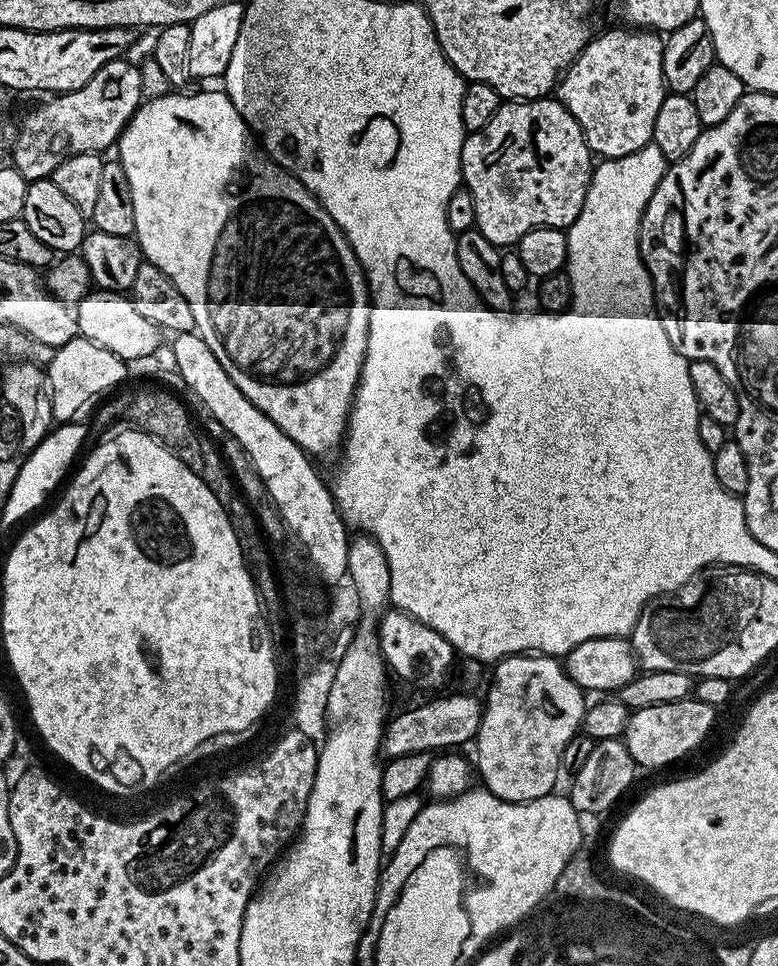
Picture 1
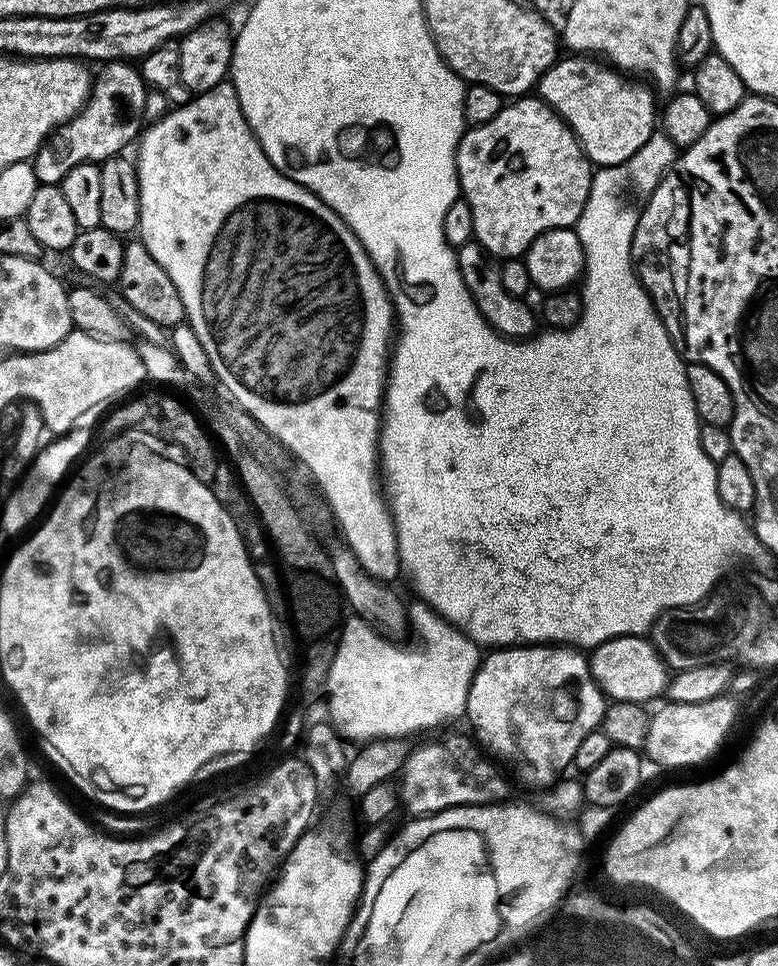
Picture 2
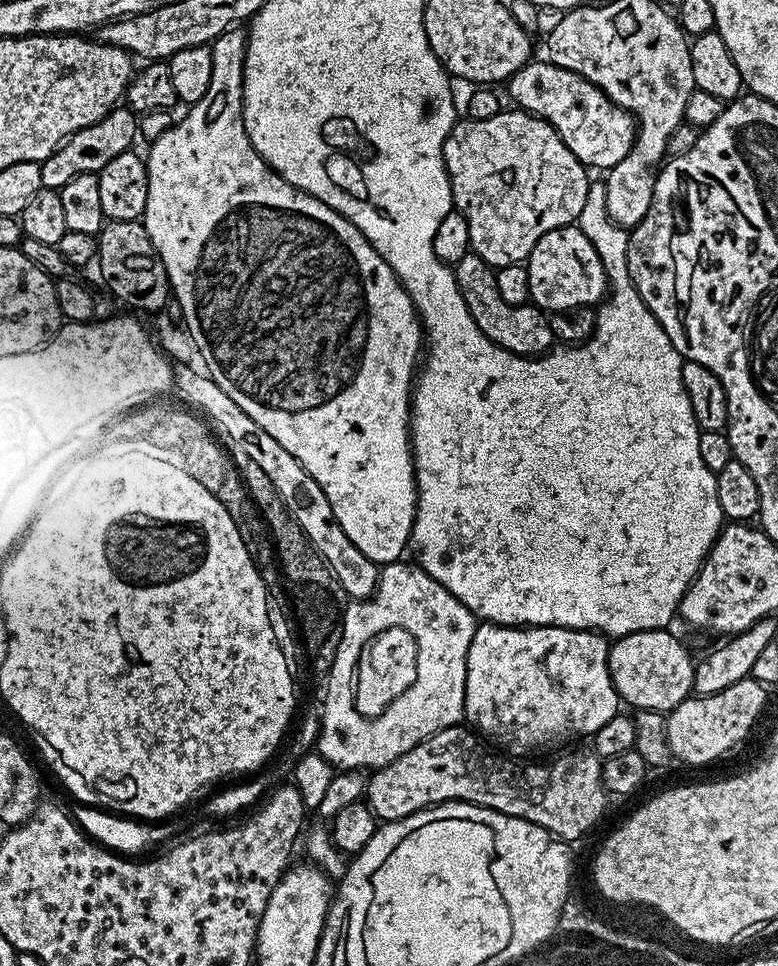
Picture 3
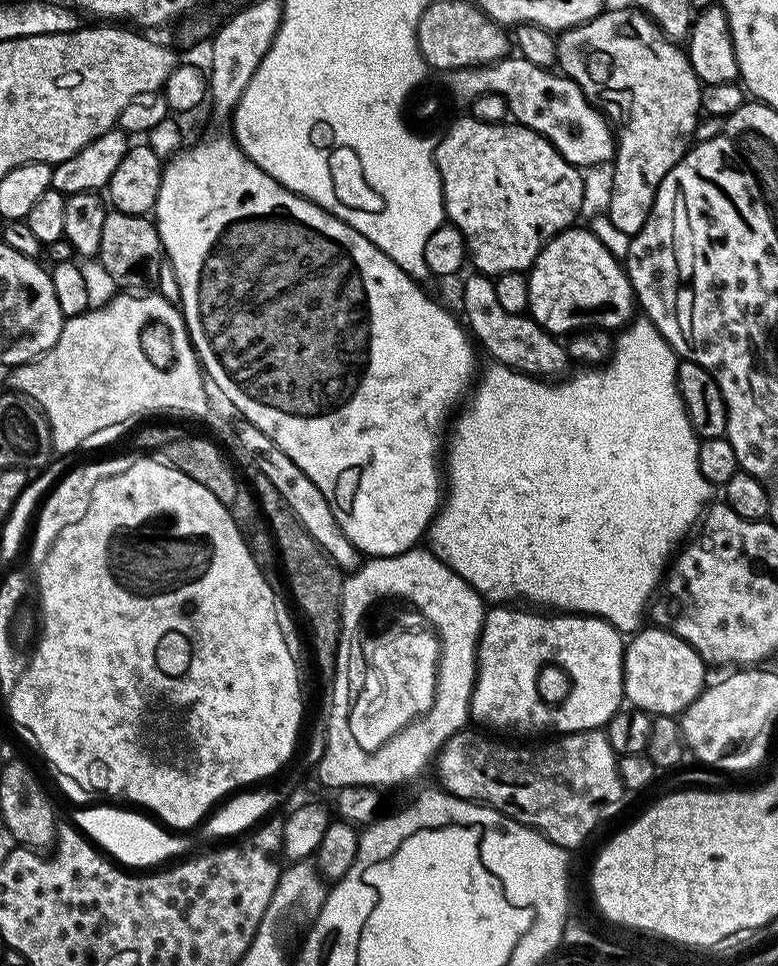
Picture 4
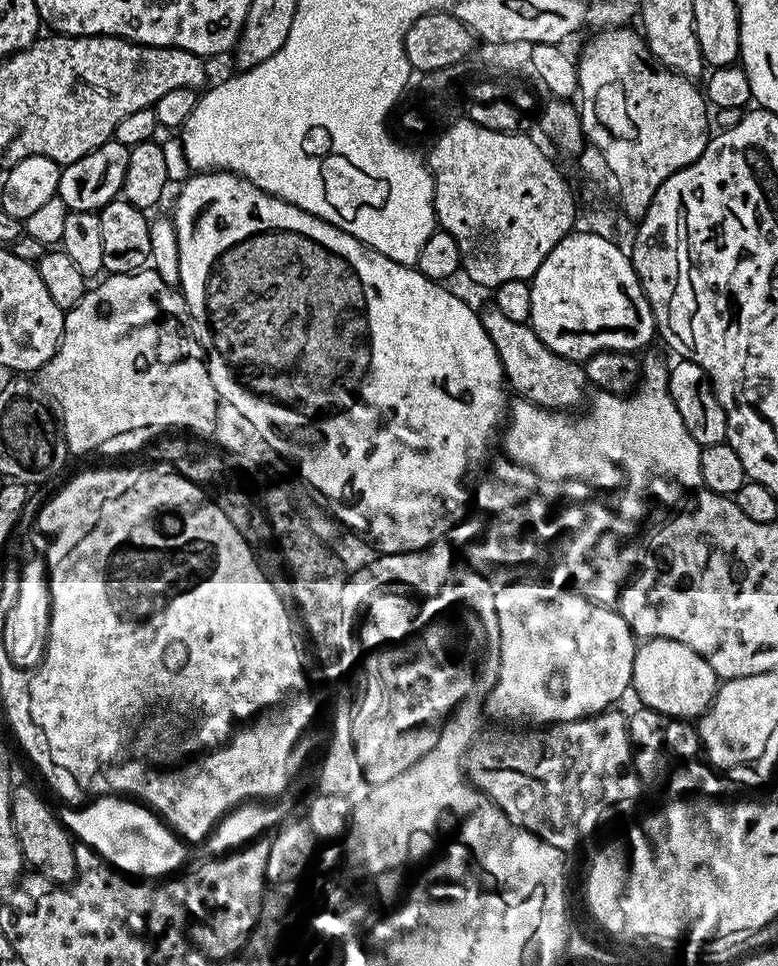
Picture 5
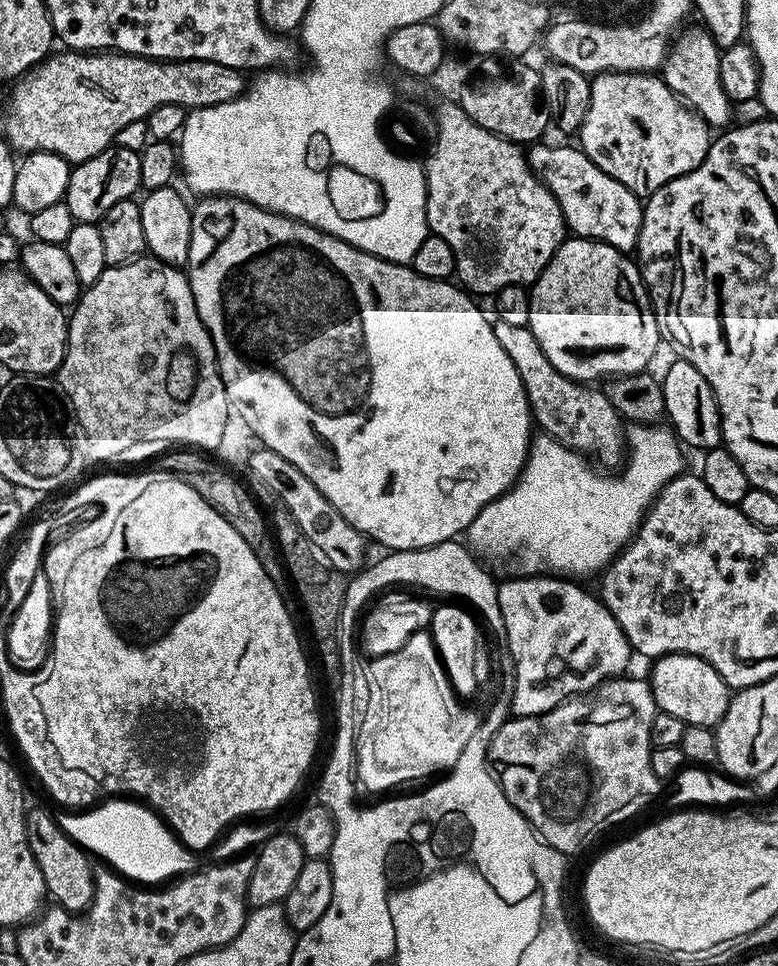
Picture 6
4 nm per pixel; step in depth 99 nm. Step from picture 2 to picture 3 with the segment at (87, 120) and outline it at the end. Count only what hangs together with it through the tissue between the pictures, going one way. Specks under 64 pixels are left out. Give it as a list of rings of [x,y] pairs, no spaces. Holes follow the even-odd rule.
[[[117,106],[107,112],[101,120],[73,132],[56,151],[49,154],[40,164],[42,188],[59,189],[70,182],[70,178],[78,178],[78,174],[99,173],[106,162],[118,158],[118,154],[129,151],[138,140],[138,116],[127,106]]]

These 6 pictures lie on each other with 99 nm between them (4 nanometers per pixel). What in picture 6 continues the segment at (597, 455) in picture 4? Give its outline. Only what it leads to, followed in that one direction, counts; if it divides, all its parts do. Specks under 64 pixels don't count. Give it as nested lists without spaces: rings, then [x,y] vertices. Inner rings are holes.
[[[632,424],[626,432],[626,463],[623,465],[624,473],[621,476],[612,476],[616,474],[604,474],[608,476],[599,476],[595,472],[597,469],[581,453],[568,448],[564,444],[560,444],[553,436],[537,435],[533,439],[532,444],[528,447],[528,457],[524,463],[524,468],[520,471],[520,477],[516,479],[515,484],[504,492],[495,500],[490,502],[482,511],[474,518],[474,522],[470,522],[466,533],[467,543],[470,545],[471,551],[477,557],[488,560],[520,560],[520,572],[524,574],[559,574],[564,578],[580,578],[576,576],[592,576],[603,573],[604,569],[624,551],[629,540],[636,535],[636,530],[640,526],[640,521],[644,518],[644,513],[653,507],[657,494],[667,486],[676,476],[681,475],[685,471],[684,468],[684,452],[679,440],[676,439],[675,432],[671,427],[655,424]]]

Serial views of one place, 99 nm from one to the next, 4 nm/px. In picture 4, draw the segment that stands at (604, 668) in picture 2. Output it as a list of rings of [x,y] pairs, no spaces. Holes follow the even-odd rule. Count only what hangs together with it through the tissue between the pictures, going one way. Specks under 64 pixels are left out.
[[[641,627],[627,641],[624,649],[624,694],[627,703],[656,716],[682,714],[706,687],[705,662],[686,641],[667,628],[648,627]]]

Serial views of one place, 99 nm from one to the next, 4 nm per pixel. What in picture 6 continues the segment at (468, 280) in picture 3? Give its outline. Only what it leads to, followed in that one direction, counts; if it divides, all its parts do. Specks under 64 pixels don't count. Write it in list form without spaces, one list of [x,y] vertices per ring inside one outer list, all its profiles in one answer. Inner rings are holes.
[[[496,320],[492,329],[494,338],[498,338],[502,350],[506,350],[510,362],[514,362],[518,378],[522,378],[535,427],[543,435],[553,436],[560,444],[578,453],[596,456],[597,465],[605,464],[608,467],[605,469],[615,469],[612,467],[621,463],[626,452],[626,432],[623,427],[620,429],[622,417],[614,410],[614,406],[610,406],[610,398],[606,398],[599,387],[571,380],[554,370],[554,366],[550,366],[550,358],[546,358],[542,346],[538,346],[538,338],[534,338],[529,328],[510,326]]]

